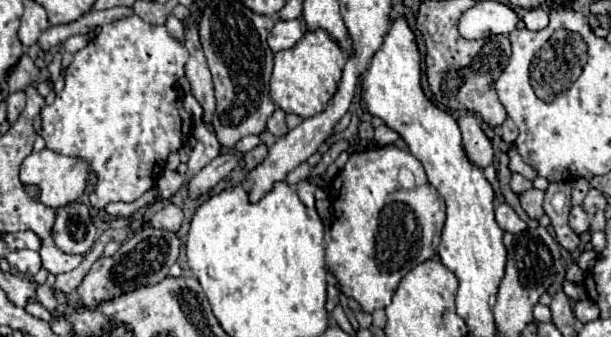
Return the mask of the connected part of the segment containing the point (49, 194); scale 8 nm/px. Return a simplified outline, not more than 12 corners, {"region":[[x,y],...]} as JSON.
{"region":[[51,150],[21,164],[25,186],[57,210],[75,202],[89,176],[81,158]]}

